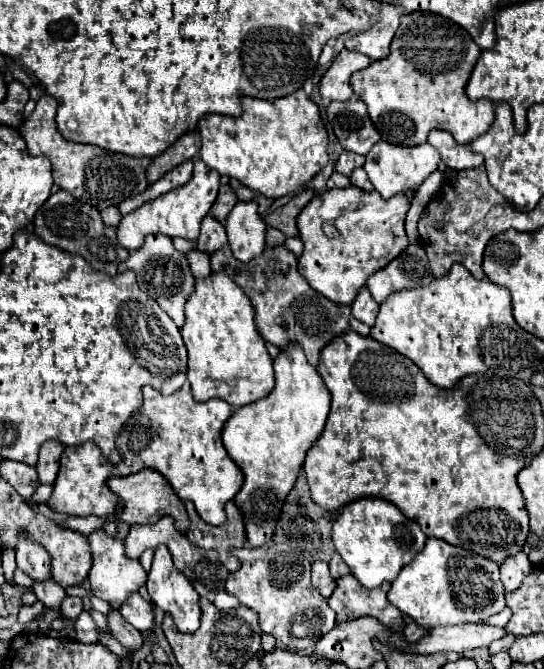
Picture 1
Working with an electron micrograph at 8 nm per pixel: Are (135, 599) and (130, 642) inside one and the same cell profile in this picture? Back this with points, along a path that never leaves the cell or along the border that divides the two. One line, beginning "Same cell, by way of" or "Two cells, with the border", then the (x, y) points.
Two cells, with the border (119, 610), (123, 620), (126, 620), (141, 632)

